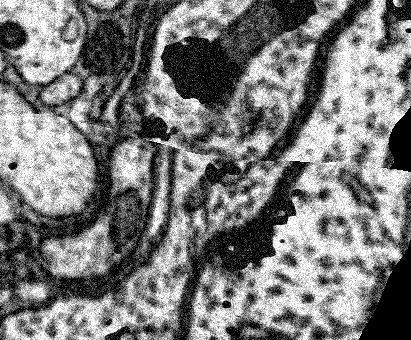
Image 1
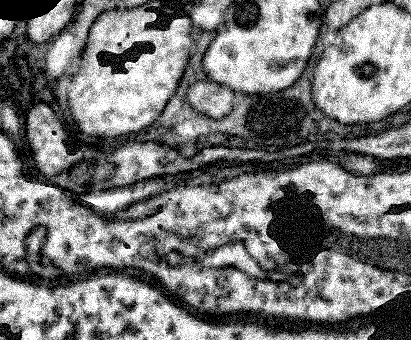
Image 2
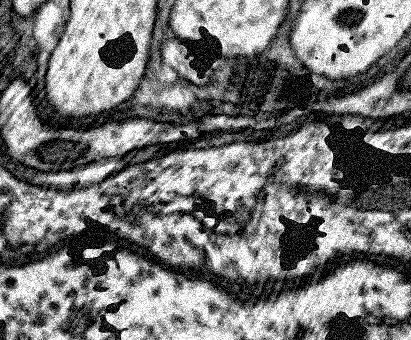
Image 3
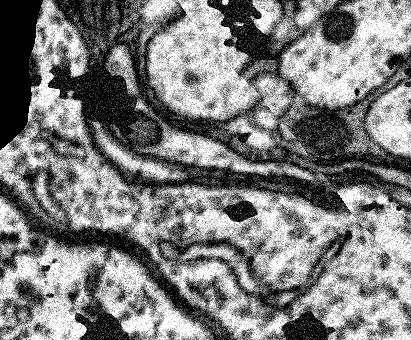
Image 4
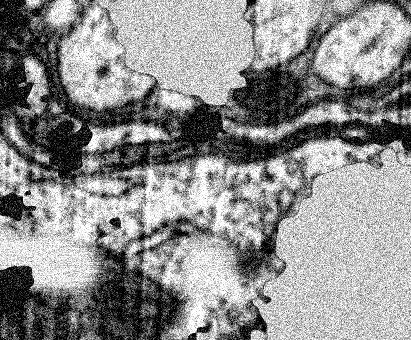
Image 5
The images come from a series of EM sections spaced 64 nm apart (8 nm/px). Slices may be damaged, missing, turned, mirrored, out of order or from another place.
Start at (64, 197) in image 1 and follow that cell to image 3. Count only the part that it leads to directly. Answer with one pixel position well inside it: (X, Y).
(111, 20)

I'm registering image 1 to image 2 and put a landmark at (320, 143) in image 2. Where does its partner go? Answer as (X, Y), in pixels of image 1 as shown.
(143, 18)

